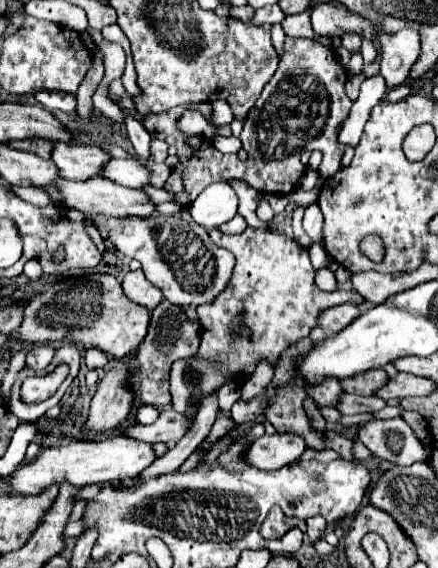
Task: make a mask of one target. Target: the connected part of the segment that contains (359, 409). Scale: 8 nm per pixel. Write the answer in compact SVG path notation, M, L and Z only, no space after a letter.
M342 394L336 402L336 410L340 414L366 414L384 408L384 400L376 400L376 396L358 396L358 394Z

